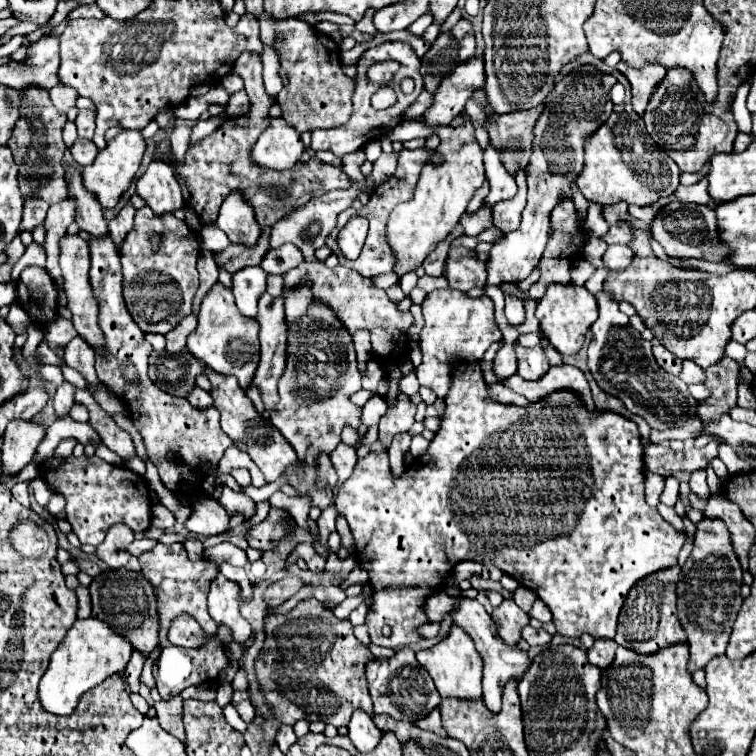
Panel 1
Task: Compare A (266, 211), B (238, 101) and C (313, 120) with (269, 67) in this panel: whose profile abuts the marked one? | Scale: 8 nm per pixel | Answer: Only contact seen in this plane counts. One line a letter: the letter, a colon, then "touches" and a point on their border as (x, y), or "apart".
A: touches (262, 77)
B: apart
C: touches (280, 71)

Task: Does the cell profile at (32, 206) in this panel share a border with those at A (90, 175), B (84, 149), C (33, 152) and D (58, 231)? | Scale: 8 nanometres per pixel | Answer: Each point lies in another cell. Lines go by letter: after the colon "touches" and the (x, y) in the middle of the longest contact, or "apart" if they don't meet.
A: apart
B: apart
C: touches (38, 197)
D: touches (46, 214)

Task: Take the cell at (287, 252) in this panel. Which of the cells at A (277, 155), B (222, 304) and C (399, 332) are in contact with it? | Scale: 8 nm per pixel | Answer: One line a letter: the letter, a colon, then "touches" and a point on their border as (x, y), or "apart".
A: apart
B: apart
C: touches (293, 267)

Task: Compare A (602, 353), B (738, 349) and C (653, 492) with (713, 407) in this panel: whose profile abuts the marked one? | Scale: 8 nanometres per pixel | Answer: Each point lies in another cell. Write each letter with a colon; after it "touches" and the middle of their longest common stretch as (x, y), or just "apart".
A: touches (696, 409)
B: touches (733, 359)
C: apart

